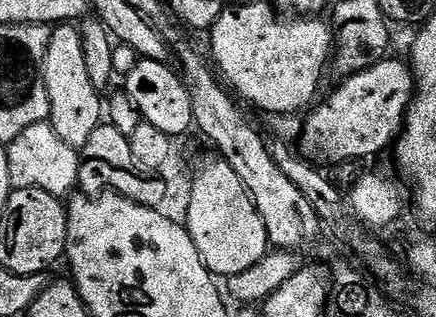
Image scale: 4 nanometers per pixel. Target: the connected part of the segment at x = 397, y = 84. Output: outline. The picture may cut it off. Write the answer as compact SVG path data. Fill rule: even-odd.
M385 59L341 81L344 82L307 114L303 152L324 161L360 161L363 157L376 157L388 144L389 148L405 128L408 108L416 91L413 70L407 60Z

